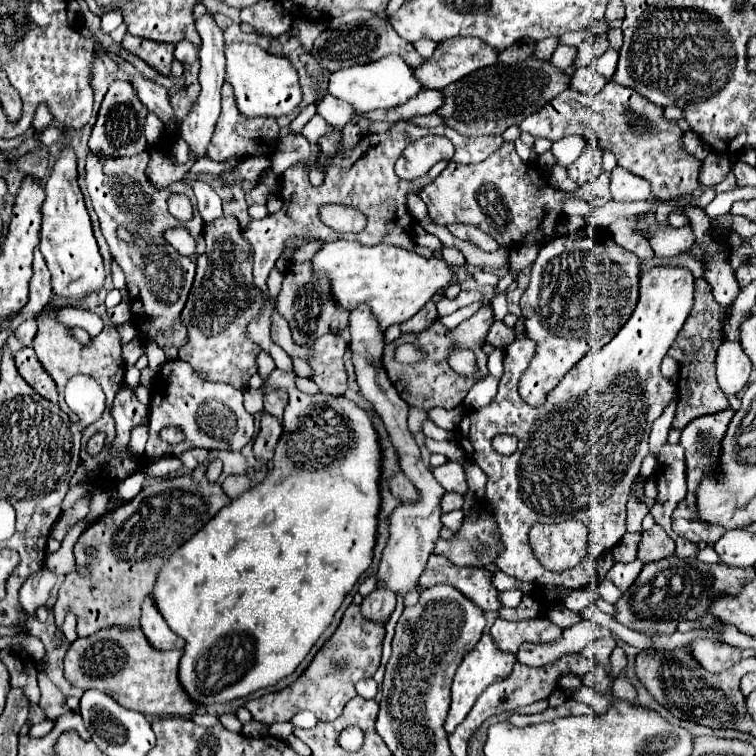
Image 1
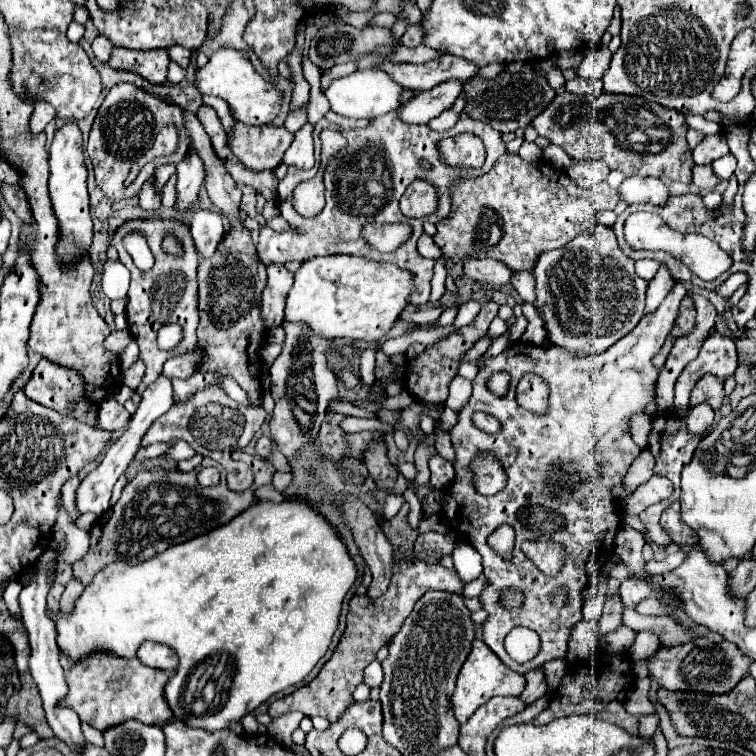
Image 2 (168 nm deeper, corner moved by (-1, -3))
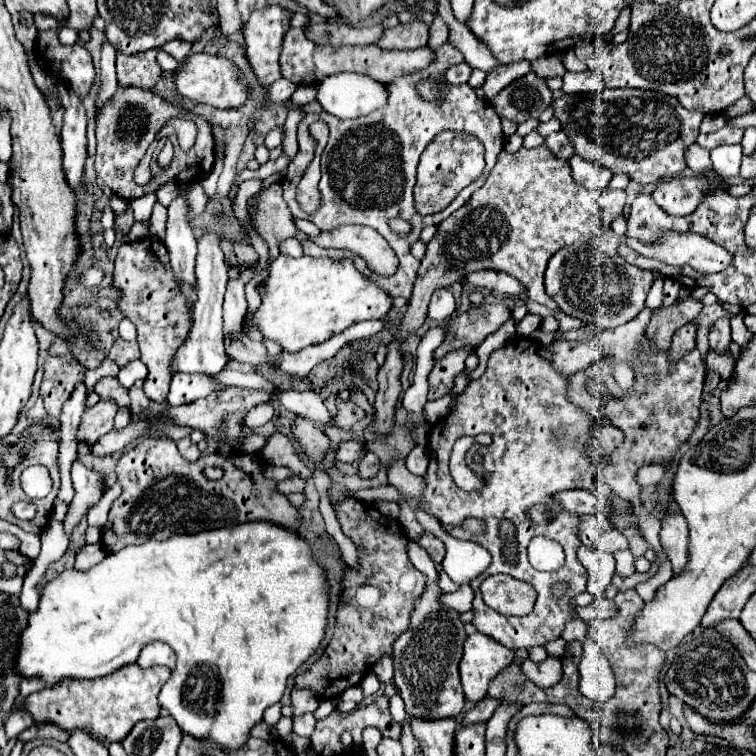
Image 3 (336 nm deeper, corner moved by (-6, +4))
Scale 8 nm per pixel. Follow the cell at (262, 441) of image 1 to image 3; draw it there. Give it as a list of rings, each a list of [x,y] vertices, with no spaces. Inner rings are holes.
[[[276,433],[276,435],[268,437],[262,451],[264,451],[264,459],[268,465],[282,465],[304,481],[308,481],[312,477],[312,471],[308,469],[308,465],[304,463],[300,453],[296,451],[294,443],[286,435]]]

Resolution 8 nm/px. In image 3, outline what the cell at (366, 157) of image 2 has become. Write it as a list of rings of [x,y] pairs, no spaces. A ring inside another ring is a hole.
[[[446,41],[436,49],[436,57],[432,59],[432,65],[428,65],[428,69],[420,69],[416,73],[398,77],[396,81],[386,85],[388,103],[384,105],[384,109],[372,111],[370,115],[364,115],[364,117],[358,117],[352,121],[340,121],[336,117],[330,117],[328,113],[306,113],[304,115],[304,119],[298,123],[298,155],[296,155],[294,163],[288,165],[286,177],[282,181],[284,199],[288,201],[292,213],[300,219],[316,219],[316,225],[322,231],[332,231],[338,225],[350,225],[350,223],[352,225],[368,225],[368,227],[376,229],[390,243],[396,257],[400,259],[400,265],[394,275],[382,277],[382,275],[372,273],[366,263],[352,251],[320,249],[312,241],[302,241],[304,255],[328,257],[328,259],[350,259],[364,277],[368,277],[374,285],[380,285],[380,289],[386,289],[386,293],[390,297],[404,297],[404,299],[410,297],[414,281],[416,281],[416,269],[420,267],[420,261],[410,255],[410,245],[414,241],[418,241],[420,231],[426,225],[436,225],[436,223],[444,221],[446,217],[450,217],[456,209],[460,209],[470,199],[470,195],[476,189],[480,189],[484,185],[490,169],[496,163],[498,153],[504,149],[504,133],[500,127],[498,113],[492,109],[492,105],[486,99],[482,99],[482,97],[478,99],[478,95],[474,93],[474,89],[470,85],[450,87],[450,99],[446,99],[440,107],[420,99],[414,89],[414,85],[424,79],[440,77],[442,71],[446,69],[446,65],[454,65],[454,63],[462,63],[462,61],[464,61],[464,57],[460,57],[460,53],[456,53],[456,47],[450,41]],[[314,121],[324,121],[332,129],[332,137],[330,137],[321,158],[319,190],[322,205],[318,207],[318,211],[314,215],[308,215],[300,209],[300,205],[296,201],[296,191],[298,191],[298,183],[300,183],[308,163],[314,157],[316,141],[308,133],[308,125]],[[442,131],[462,131],[462,133],[474,135],[480,141],[484,141],[486,167],[484,167],[484,173],[474,183],[470,183],[466,189],[462,189],[462,193],[444,211],[426,215],[426,217],[420,215],[420,219],[416,219],[416,209],[414,209],[414,199],[412,199],[416,165],[418,165],[420,155],[426,149],[426,145]],[[394,217],[402,217],[404,221],[408,221],[412,225],[412,231],[408,235],[396,235],[390,229],[390,219],[394,219]]]

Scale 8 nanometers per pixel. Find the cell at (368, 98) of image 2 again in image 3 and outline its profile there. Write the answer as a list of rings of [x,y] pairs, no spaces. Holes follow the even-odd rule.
[[[336,73],[320,81],[316,101],[338,119],[368,115],[386,103],[386,85],[360,73]]]

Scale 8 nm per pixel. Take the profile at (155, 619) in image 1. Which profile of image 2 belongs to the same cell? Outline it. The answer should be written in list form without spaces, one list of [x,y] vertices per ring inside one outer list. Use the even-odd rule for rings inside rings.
[[[143,642],[137,650],[137,658],[145,666],[163,668],[163,670],[173,670],[179,664],[179,656],[175,656],[175,650],[159,642]]]

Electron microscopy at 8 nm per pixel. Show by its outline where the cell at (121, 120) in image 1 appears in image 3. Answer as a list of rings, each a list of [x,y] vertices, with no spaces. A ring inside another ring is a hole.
[[[126,87],[126,89],[118,89],[112,99],[108,99],[104,103],[104,107],[98,113],[96,119],[96,139],[98,139],[98,153],[96,153],[96,171],[98,177],[122,199],[138,199],[146,193],[150,193],[152,189],[142,189],[134,183],[132,173],[136,169],[136,165],[140,163],[140,159],[144,157],[146,149],[150,147],[150,143],[154,141],[154,137],[158,135],[158,131],[166,125],[166,121],[170,121],[172,117],[180,117],[180,119],[192,119],[198,125],[198,139],[194,149],[200,149],[200,153],[208,153],[202,157],[202,163],[206,167],[206,173],[212,167],[212,155],[214,153],[214,139],[212,139],[212,131],[210,125],[204,117],[192,113],[192,111],[184,111],[184,109],[176,109],[174,105],[166,103],[162,97],[154,95],[152,91],[146,89],[138,89],[138,87]]]

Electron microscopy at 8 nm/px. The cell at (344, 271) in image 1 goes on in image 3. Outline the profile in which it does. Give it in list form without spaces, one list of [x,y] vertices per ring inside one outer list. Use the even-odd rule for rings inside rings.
[[[280,255],[278,259],[274,259],[268,275],[260,283],[256,283],[256,289],[262,289],[260,291],[262,303],[256,311],[246,311],[244,327],[258,329],[264,339],[276,341],[284,353],[298,353],[310,345],[320,345],[358,321],[382,319],[390,311],[392,303],[392,297],[388,297],[388,293],[378,289],[366,277],[360,277],[360,273],[356,273],[352,261],[314,259],[306,255],[300,259],[294,259],[290,255]]]

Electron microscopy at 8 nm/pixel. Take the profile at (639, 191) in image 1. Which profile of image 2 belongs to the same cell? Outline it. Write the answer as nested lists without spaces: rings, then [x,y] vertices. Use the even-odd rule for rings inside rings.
[[[629,176],[619,186],[621,202],[629,204],[663,204],[669,196],[669,190],[663,186],[659,178],[643,178],[643,176]]]

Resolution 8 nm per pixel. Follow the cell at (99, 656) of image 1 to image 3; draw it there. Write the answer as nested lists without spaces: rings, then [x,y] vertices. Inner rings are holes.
[[[132,663],[100,679],[60,681],[60,685],[46,687],[38,693],[28,695],[26,699],[22,699],[18,707],[28,711],[34,723],[56,723],[60,729],[68,733],[80,729],[108,747],[112,741],[120,743],[138,721],[158,717],[160,713],[158,693],[162,685],[168,681],[168,677],[170,677],[168,667],[142,669],[140,665]]]

